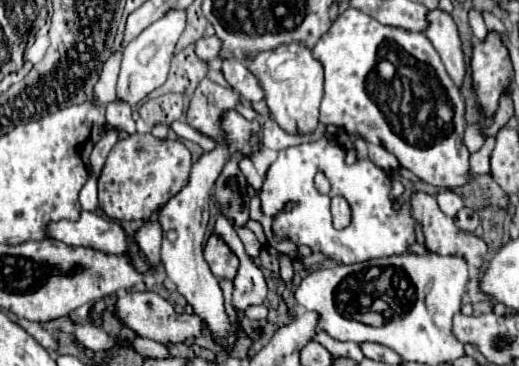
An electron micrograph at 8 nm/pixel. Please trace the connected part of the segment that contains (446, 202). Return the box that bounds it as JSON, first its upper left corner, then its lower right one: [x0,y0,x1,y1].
[436,189,464,217]

